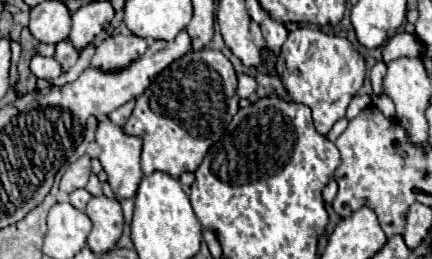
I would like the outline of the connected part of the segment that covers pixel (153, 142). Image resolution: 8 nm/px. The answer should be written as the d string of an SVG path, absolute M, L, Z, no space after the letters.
M190 51L168 65L136 99L136 107L124 125L126 133L144 141L144 175L162 171L178 179L184 171L196 171L210 145L220 139L230 119L238 113L238 101L236 71L220 51Z

